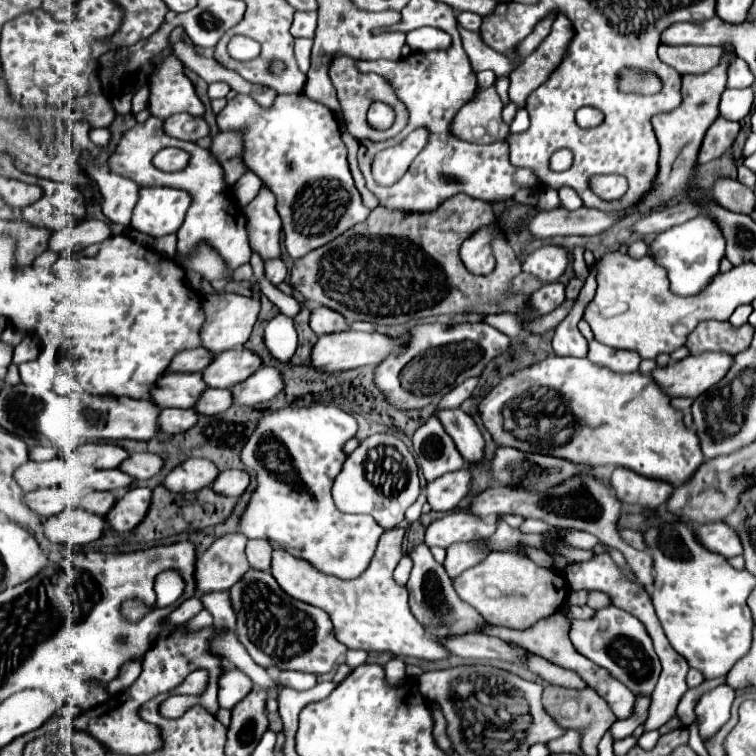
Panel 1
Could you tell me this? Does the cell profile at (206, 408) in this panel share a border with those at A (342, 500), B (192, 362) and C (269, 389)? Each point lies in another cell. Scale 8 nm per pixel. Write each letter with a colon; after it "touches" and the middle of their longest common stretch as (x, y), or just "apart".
A: apart
B: apart
C: touches (230, 396)

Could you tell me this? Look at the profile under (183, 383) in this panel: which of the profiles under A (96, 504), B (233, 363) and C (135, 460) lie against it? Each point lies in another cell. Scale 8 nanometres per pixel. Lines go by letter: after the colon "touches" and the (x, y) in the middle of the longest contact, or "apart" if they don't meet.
A: apart
B: touches (202, 381)
C: apart

